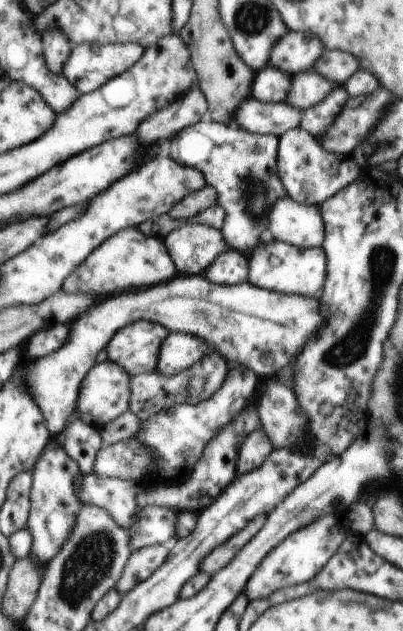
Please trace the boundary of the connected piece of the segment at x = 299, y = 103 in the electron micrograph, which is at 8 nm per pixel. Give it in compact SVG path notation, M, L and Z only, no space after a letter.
M312 69L293 74L284 102L295 109L307 110L320 102L335 86Z

